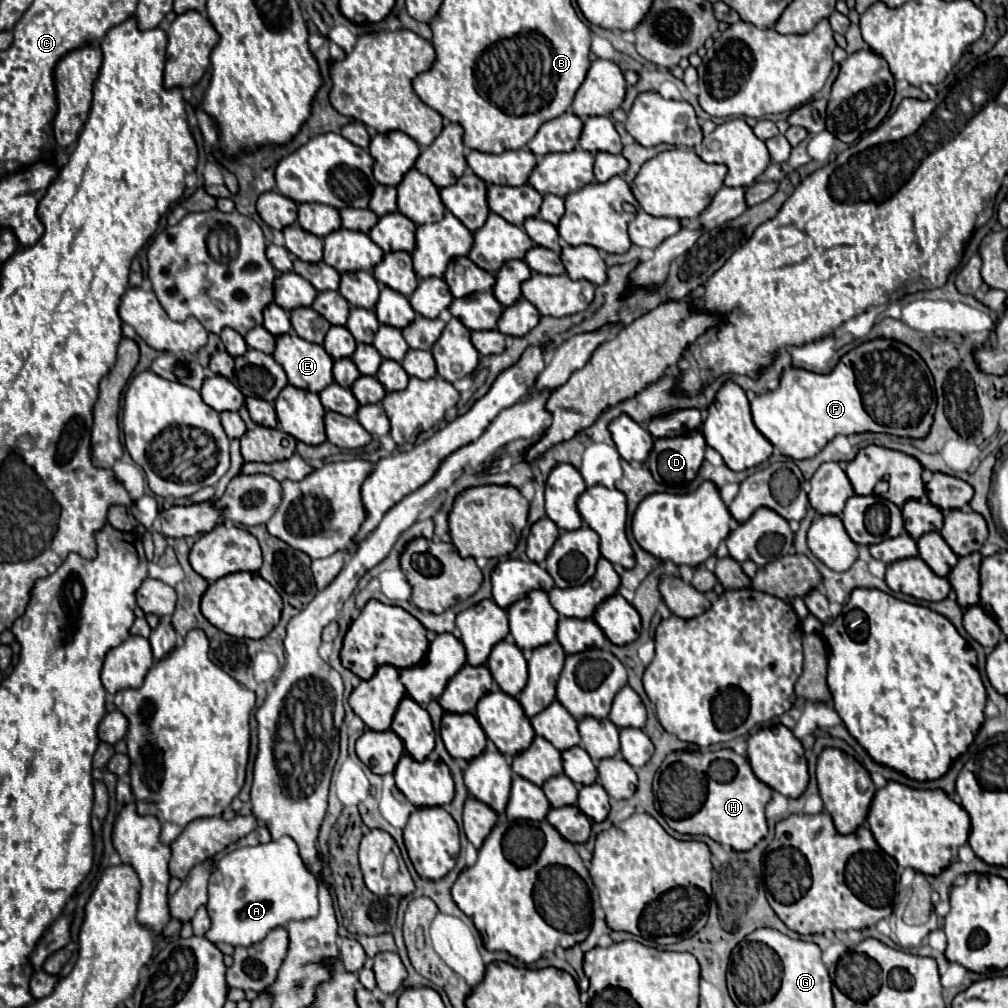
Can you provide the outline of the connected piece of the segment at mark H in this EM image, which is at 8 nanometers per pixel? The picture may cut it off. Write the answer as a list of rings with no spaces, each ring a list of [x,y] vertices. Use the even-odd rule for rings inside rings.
[[[719,749],[719,751],[683,751],[681,761],[691,765],[707,775],[707,799],[701,809],[687,817],[687,819],[666,818],[667,823],[687,835],[709,835],[721,845],[729,845],[735,851],[749,851],[767,835],[767,821],[765,821],[765,805],[769,803],[773,789],[759,781],[743,755],[737,755],[733,749]]]

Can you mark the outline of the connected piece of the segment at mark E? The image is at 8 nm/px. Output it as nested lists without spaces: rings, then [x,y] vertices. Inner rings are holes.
[[[295,331],[285,333],[285,335],[279,335],[279,337],[275,339],[273,357],[275,357],[275,361],[285,369],[287,379],[289,379],[289,383],[291,383],[293,387],[319,393],[319,391],[323,391],[327,385],[333,383],[333,373],[331,373],[331,369],[333,369],[333,359],[327,355],[327,351],[325,351],[321,345],[303,341]]]

